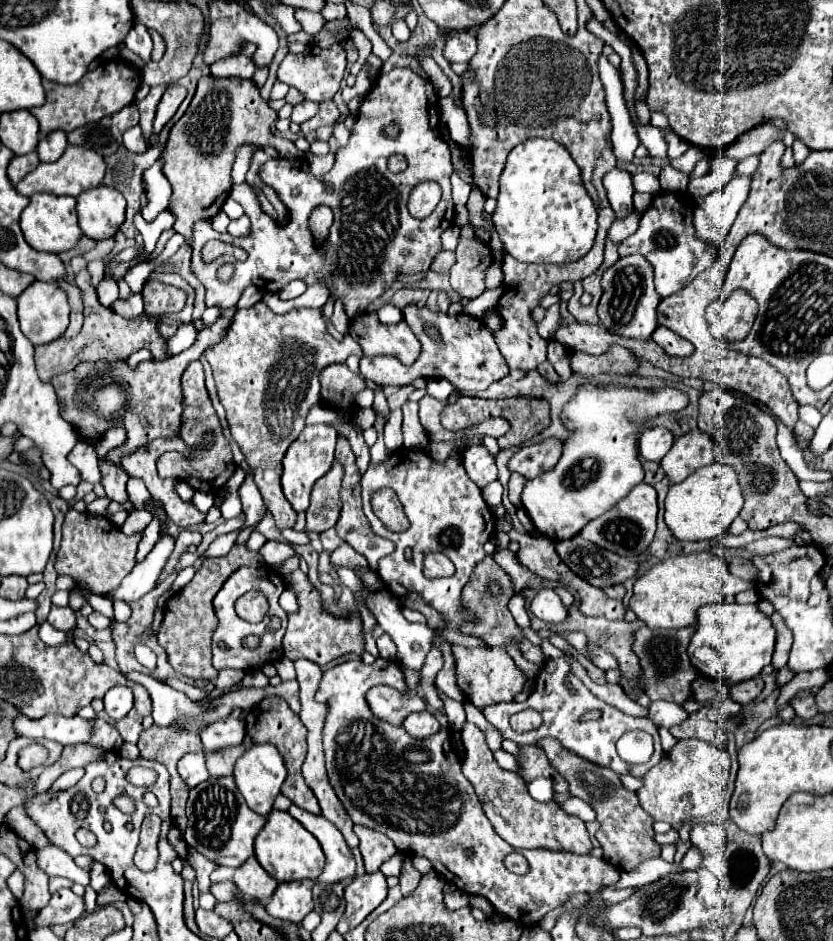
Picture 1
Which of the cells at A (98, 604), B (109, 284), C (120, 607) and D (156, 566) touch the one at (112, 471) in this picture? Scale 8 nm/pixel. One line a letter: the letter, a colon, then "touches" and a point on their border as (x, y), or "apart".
A: apart
B: apart
C: apart
D: apart

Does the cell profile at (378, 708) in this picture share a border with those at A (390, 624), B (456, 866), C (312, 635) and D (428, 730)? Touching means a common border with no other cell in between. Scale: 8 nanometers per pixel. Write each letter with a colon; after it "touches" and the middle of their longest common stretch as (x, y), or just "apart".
A: touches (411, 669)
B: touches (390, 687)
C: apart
D: touches (411, 713)

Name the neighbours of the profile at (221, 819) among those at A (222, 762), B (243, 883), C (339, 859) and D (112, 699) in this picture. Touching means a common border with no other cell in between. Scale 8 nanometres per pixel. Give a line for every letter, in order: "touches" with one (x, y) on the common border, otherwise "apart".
A: touches (221, 776)
B: touches (238, 866)
C: apart
D: apart

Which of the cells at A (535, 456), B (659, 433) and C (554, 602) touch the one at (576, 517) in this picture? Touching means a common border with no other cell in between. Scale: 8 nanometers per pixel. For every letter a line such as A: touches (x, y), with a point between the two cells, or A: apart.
A: touches (553, 467)
B: touches (637, 448)
C: apart

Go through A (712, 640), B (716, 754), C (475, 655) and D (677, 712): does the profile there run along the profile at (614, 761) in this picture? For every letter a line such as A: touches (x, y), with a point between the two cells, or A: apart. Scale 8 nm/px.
A: apart
B: touches (654, 765)
C: touches (497, 702)
D: touches (652, 721)

